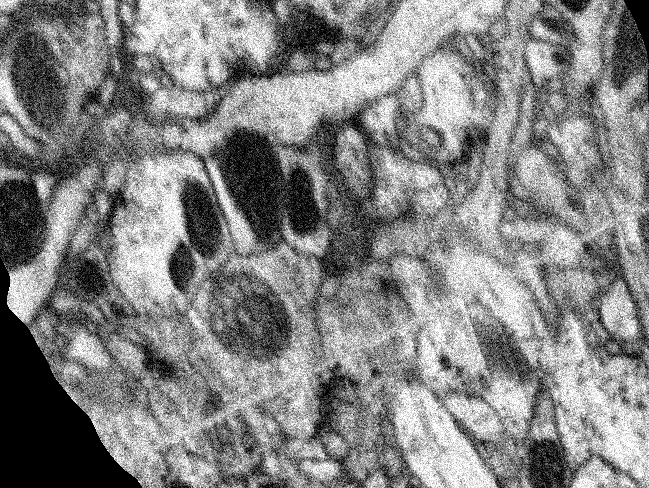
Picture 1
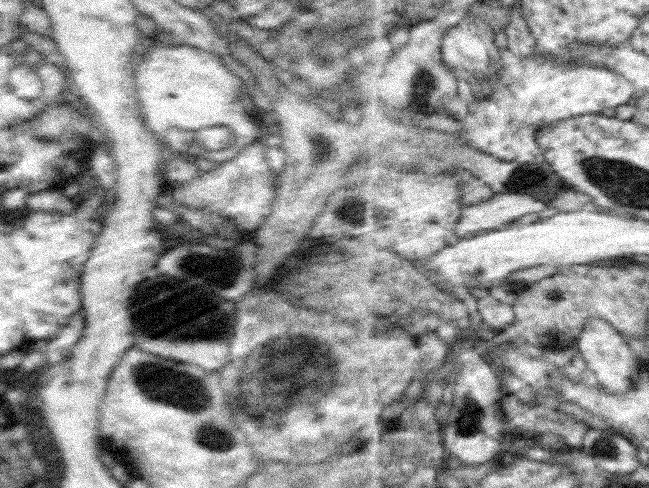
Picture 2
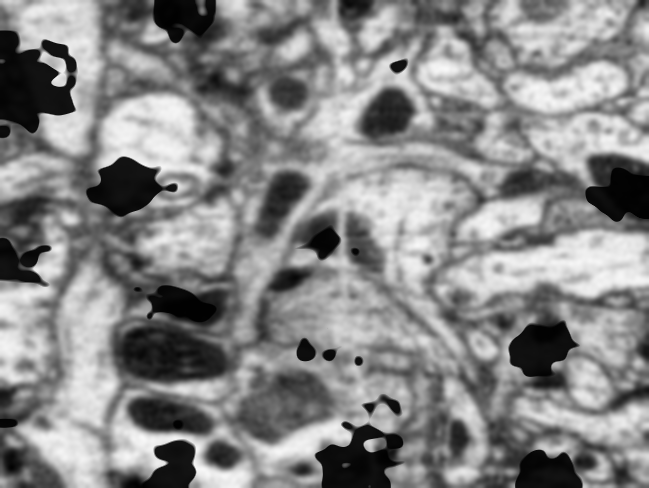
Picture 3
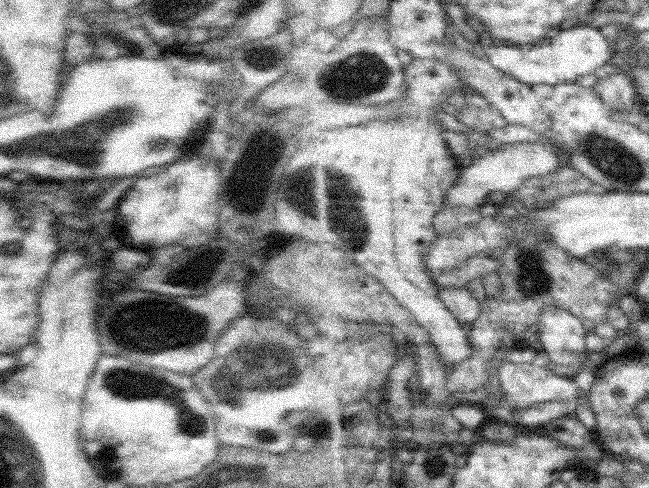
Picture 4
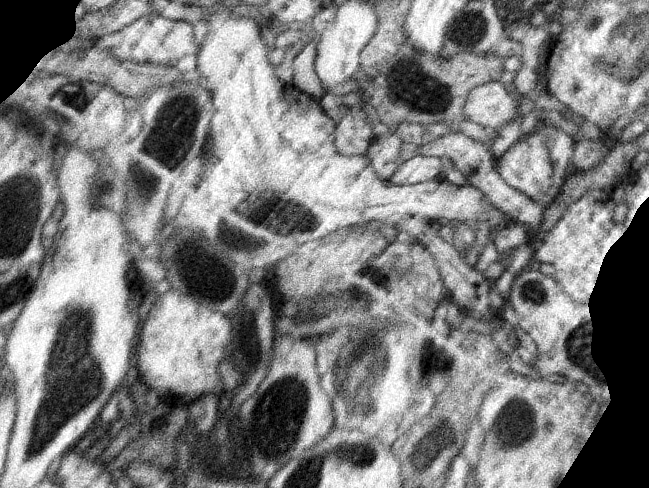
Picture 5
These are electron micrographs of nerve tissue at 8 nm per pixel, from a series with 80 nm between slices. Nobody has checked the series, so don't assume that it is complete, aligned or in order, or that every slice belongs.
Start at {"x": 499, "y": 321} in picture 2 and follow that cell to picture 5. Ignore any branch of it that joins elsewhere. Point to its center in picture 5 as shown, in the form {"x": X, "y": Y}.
{"x": 422, "y": 167}

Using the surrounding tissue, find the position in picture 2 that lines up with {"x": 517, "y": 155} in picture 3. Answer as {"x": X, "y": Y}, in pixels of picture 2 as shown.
{"x": 522, "y": 154}

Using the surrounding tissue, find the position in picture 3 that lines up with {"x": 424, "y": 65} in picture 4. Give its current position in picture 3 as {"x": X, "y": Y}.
{"x": 451, "y": 101}

